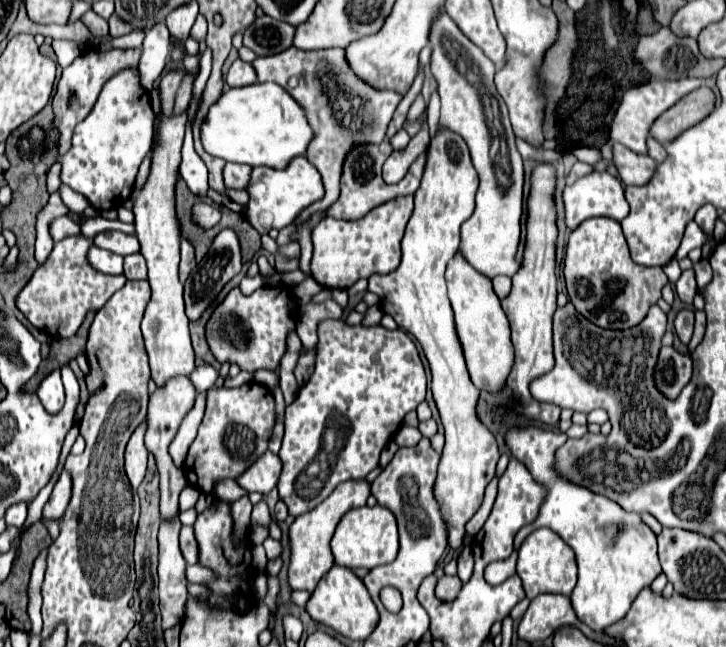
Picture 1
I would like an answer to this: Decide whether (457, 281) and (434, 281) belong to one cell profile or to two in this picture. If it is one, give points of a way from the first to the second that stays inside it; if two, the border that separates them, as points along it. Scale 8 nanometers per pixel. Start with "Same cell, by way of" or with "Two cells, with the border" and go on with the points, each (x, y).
Two cells, with the border (459, 249), (447, 265), (445, 279), (447, 282), (447, 295), (453, 310), (456, 336), (460, 341), (465, 361)

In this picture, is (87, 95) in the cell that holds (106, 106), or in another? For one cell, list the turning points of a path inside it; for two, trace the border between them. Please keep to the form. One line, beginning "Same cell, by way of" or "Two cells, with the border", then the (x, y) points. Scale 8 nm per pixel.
Two cells, with the border (74, 133), (76, 126), (82, 120), (85, 120), (86, 116), (92, 111), (92, 108), (94, 108), (94, 104), (98, 101), (104, 84), (123, 70)

